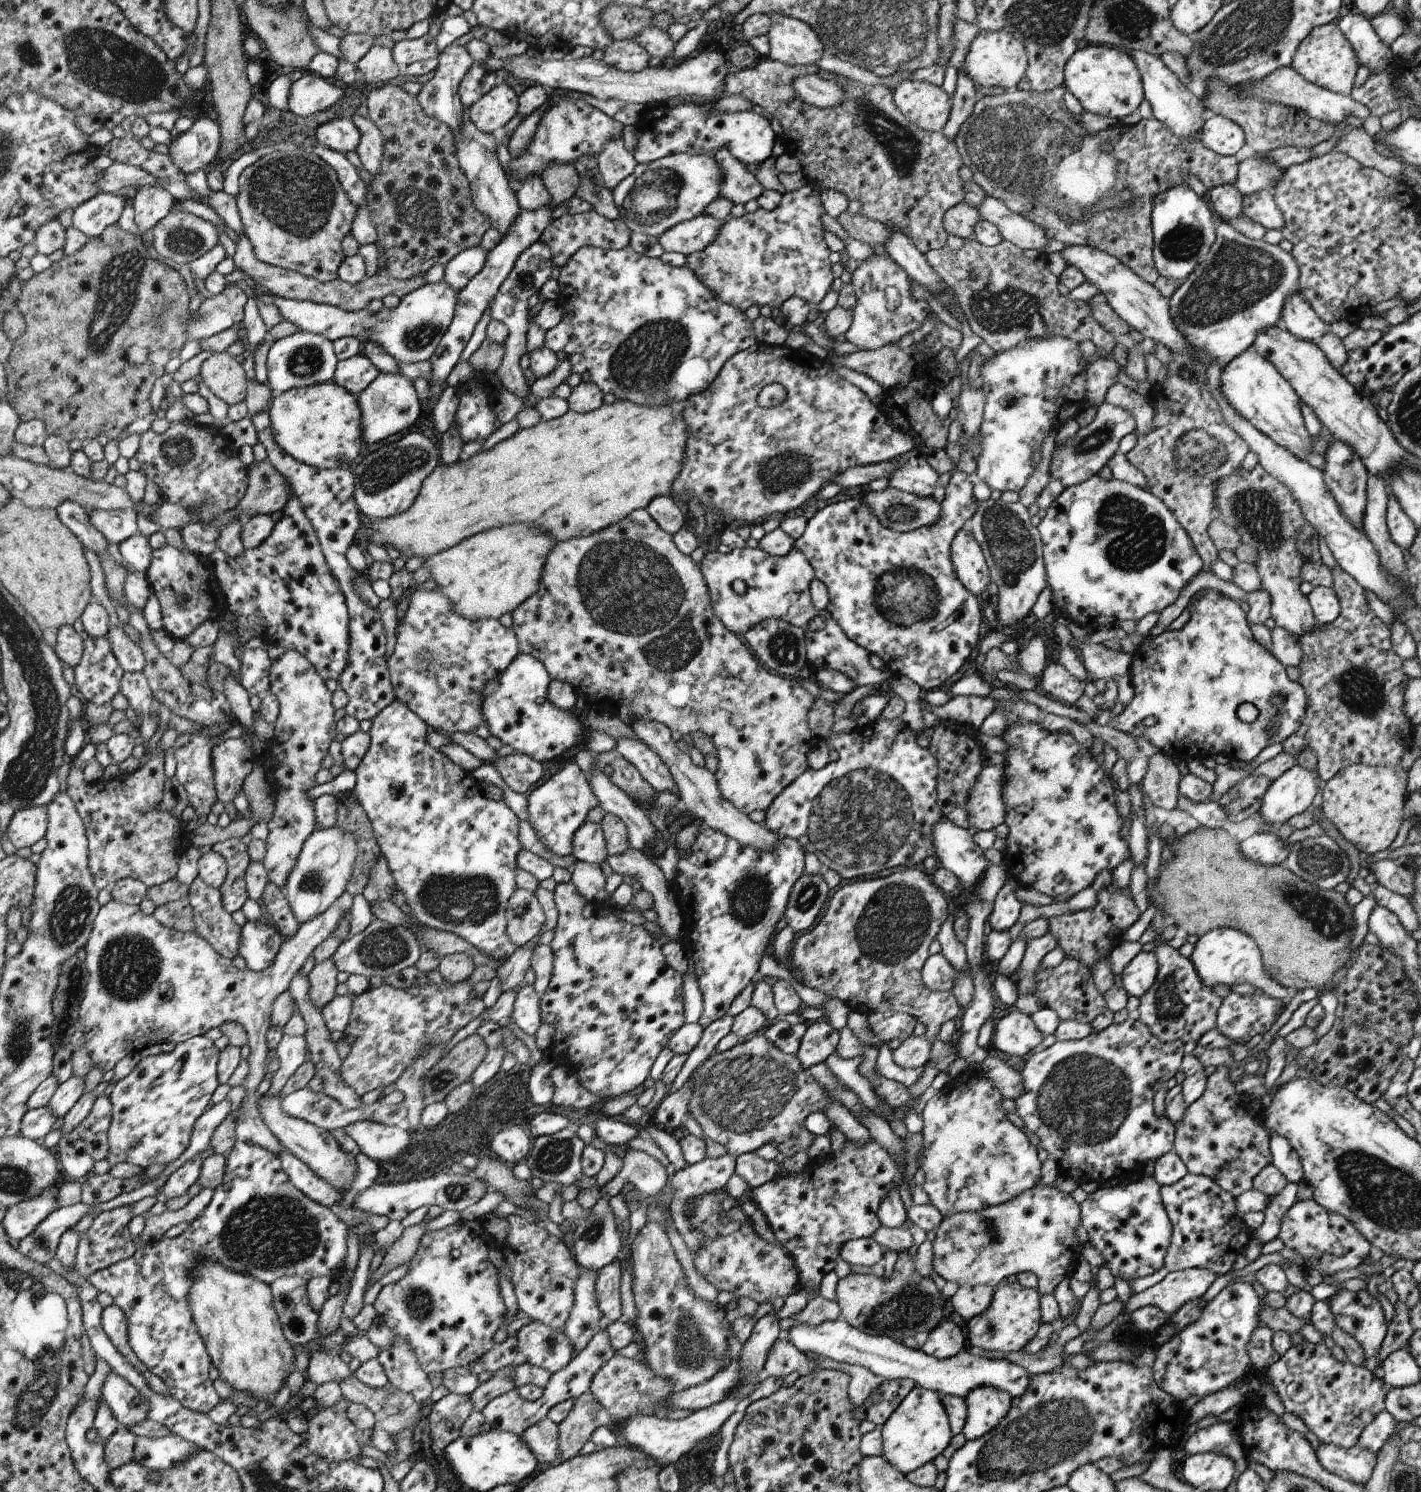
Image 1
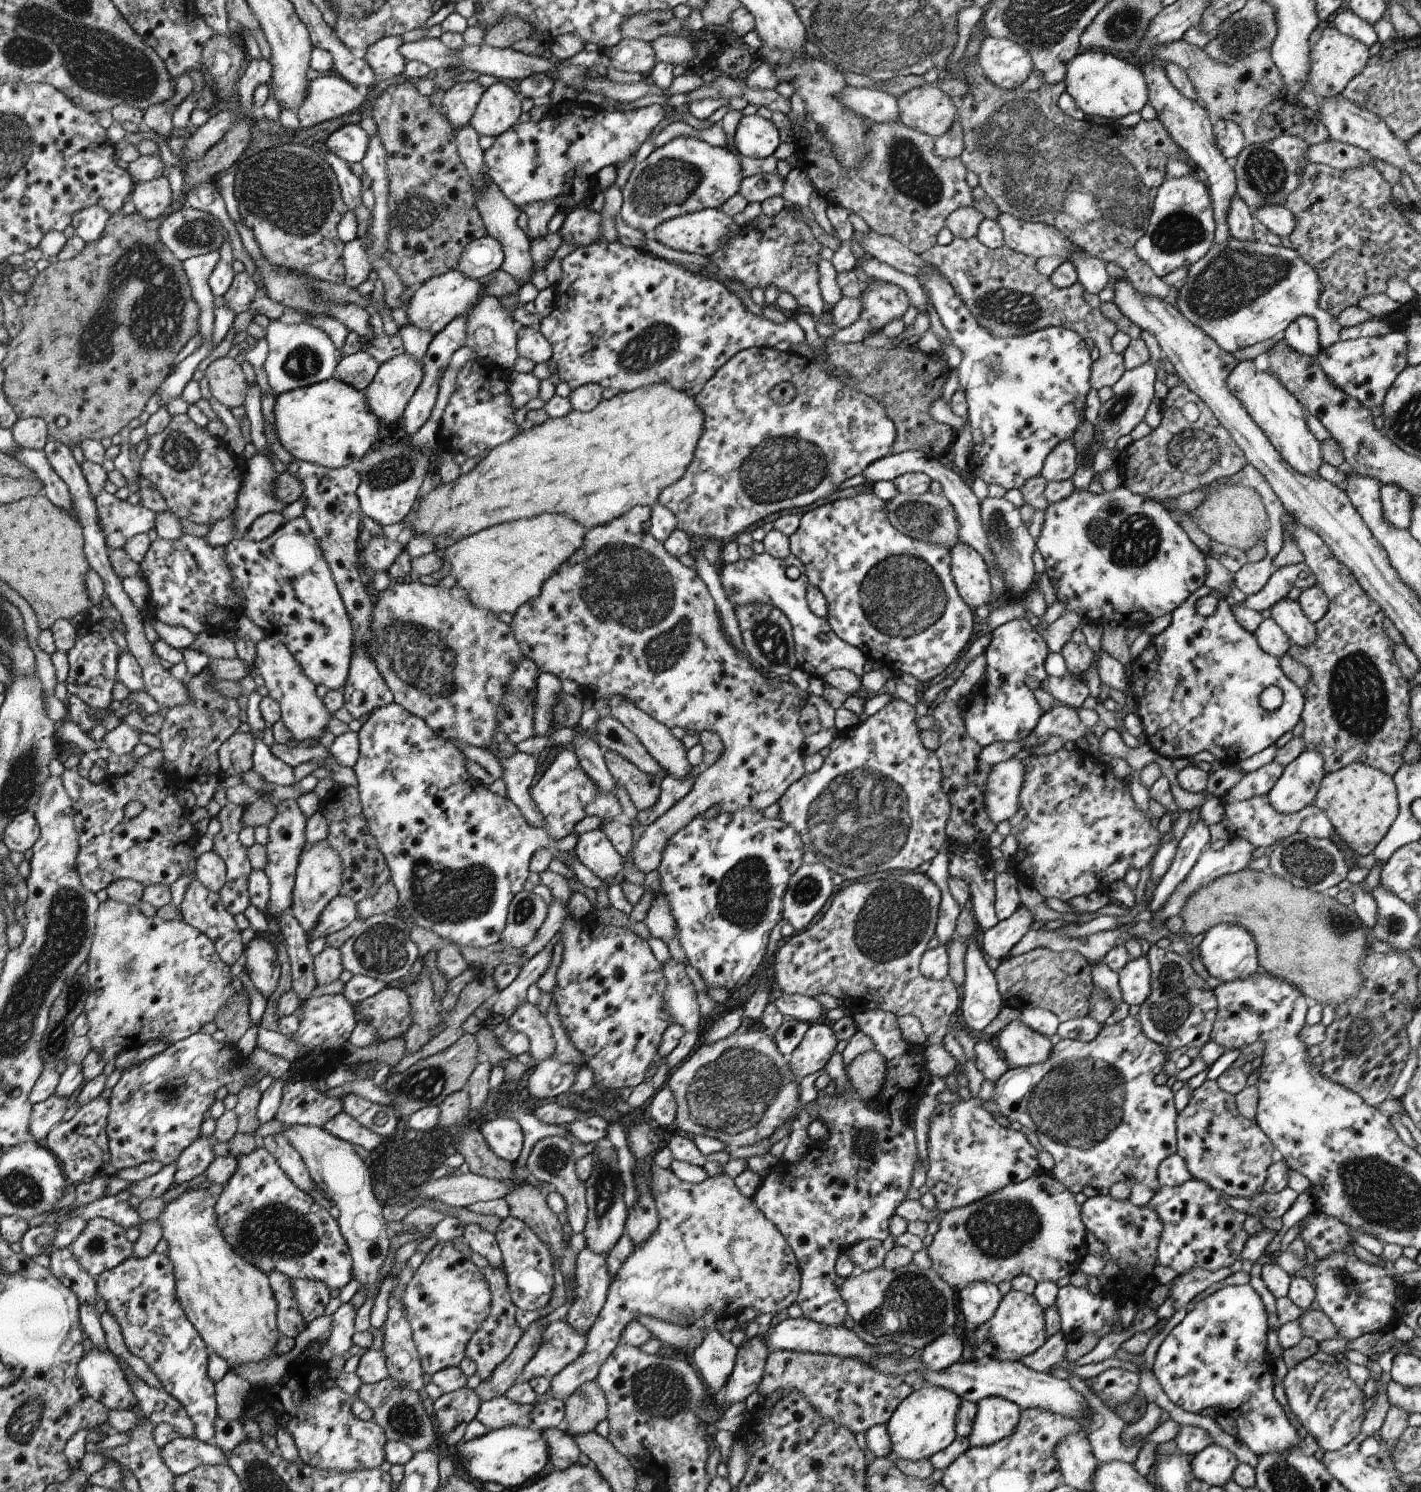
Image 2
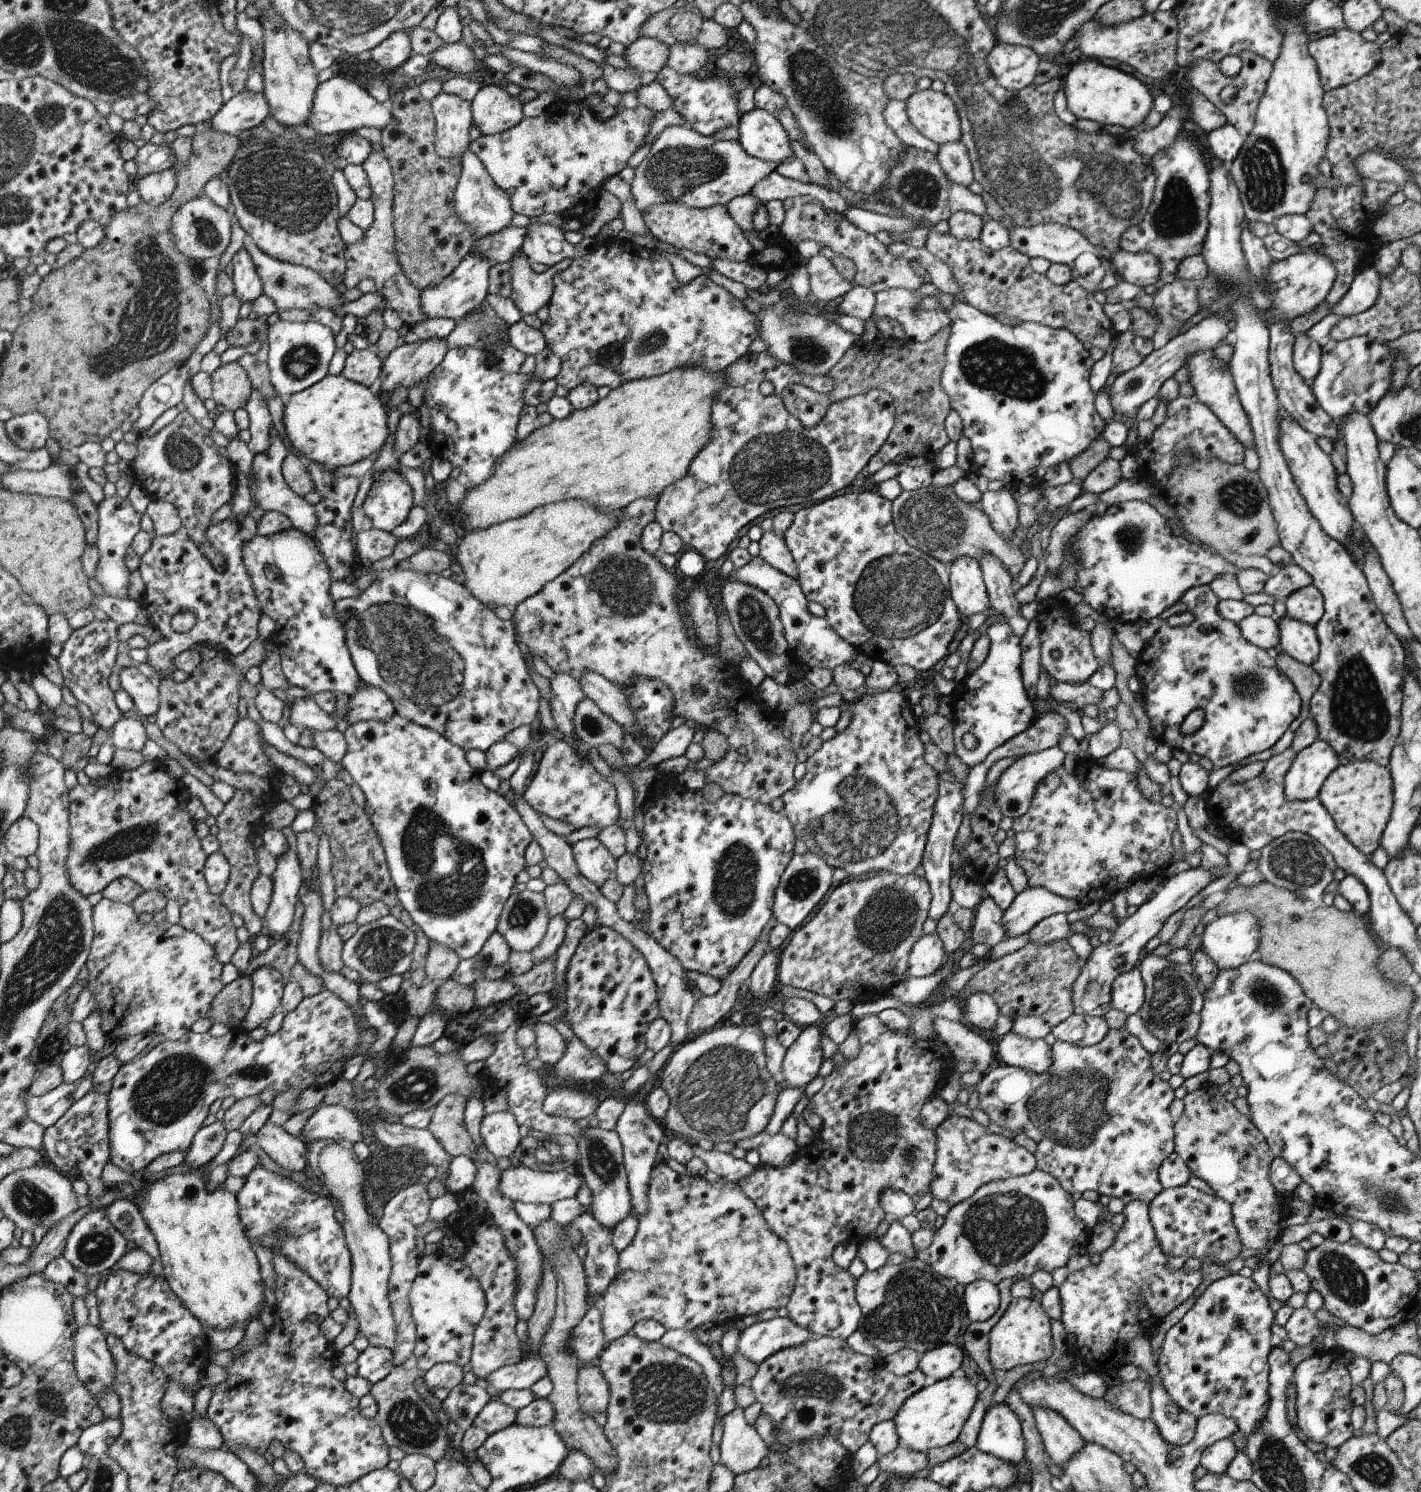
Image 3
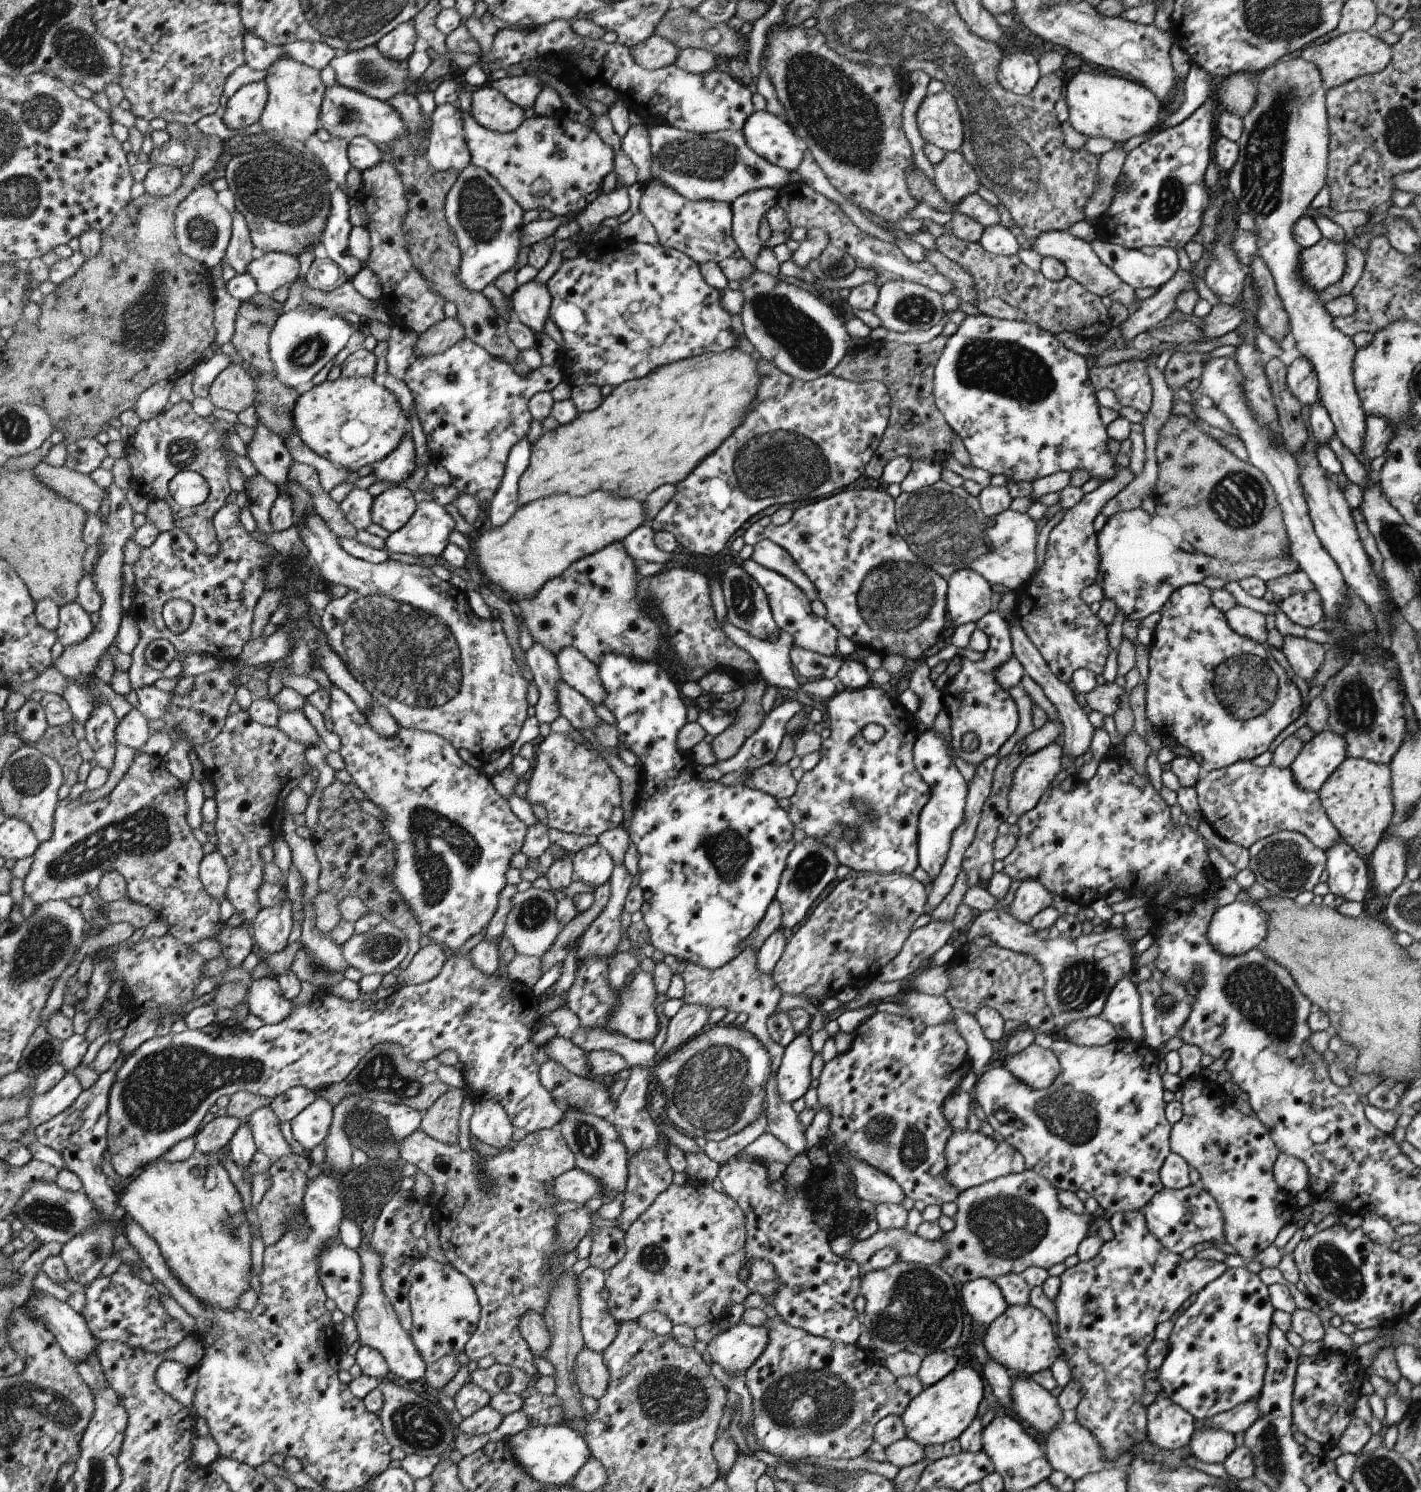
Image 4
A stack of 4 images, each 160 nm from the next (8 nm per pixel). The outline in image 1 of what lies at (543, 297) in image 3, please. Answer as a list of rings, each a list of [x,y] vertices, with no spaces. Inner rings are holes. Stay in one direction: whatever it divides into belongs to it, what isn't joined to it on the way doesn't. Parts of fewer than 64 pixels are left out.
[[[469,108],[464,110],[464,120],[460,132],[454,136],[459,152],[460,167],[466,172],[468,179],[471,180],[471,195],[474,196],[475,207],[478,208],[486,218],[490,220],[491,227],[498,230],[500,235],[508,236],[506,232],[510,226],[514,226],[516,216],[520,216],[521,209],[518,205],[516,192],[512,190],[507,174],[498,161],[496,156],[496,140],[492,134],[480,132],[470,120],[468,120]]]

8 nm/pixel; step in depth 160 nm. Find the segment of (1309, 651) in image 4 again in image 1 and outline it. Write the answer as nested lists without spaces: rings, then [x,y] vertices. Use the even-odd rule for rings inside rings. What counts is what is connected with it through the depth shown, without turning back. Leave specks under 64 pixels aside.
[[[1257,463],[1251,471],[1238,469],[1236,474],[1220,477],[1215,484],[1214,496],[1219,518],[1239,535],[1241,544],[1257,550],[1257,571],[1261,578],[1261,589],[1271,596],[1271,617],[1276,627],[1282,627],[1299,637],[1306,636],[1316,624],[1313,608],[1307,595],[1300,591],[1303,566],[1310,562],[1297,551],[1297,533],[1309,522],[1300,503],[1292,492],[1276,477]]]

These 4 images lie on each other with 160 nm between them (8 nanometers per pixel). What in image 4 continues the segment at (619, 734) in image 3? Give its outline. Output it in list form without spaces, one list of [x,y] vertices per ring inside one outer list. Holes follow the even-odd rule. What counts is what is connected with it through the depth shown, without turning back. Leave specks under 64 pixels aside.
[[[562,680],[556,686],[560,715],[567,718],[576,731],[594,731],[601,719],[596,715],[593,703]]]

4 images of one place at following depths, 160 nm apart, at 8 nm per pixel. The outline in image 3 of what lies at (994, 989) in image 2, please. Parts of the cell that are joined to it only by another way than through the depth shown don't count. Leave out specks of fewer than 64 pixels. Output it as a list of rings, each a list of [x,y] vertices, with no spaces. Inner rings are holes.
[[[976,992],[966,1000],[963,1006],[965,1023],[982,1031],[998,1029],[1002,1017],[992,996],[988,996],[985,992]]]

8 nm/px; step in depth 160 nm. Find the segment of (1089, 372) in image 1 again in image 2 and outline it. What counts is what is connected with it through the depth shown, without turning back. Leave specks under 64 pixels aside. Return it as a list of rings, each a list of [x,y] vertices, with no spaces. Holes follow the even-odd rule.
[[[977,237],[970,239],[954,238],[947,246],[935,245],[926,250],[922,259],[932,265],[941,276],[953,287],[956,295],[964,302],[964,305],[972,312],[972,315],[982,326],[1000,338],[1008,336],[1023,336],[1036,330],[1047,327],[1063,327],[1076,332],[1082,339],[1090,338],[1100,350],[1098,360],[1093,362],[1090,374],[1092,388],[1112,387],[1126,372],[1124,356],[1114,353],[1112,338],[1117,334],[1118,328],[1108,316],[1104,316],[1099,308],[1092,308],[1084,298],[1084,286],[1080,282],[1074,282],[1069,288],[1056,288],[1050,277],[1040,274],[1036,270],[1036,258],[1015,252],[1007,245],[1000,248],[990,249],[981,244]]]

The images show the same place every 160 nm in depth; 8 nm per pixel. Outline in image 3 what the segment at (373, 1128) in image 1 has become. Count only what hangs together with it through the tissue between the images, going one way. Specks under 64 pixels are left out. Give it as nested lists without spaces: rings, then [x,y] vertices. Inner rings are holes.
[[[322,1106],[308,1118],[299,1138],[304,1144],[316,1140],[348,1140],[357,1143],[364,1140],[365,1124],[357,1118],[358,1113],[344,1106]]]

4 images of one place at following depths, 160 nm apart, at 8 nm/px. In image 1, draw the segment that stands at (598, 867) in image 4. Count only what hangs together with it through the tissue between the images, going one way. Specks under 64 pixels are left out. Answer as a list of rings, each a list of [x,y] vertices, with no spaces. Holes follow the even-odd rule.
[[[585,822],[576,832],[572,846],[572,853],[578,861],[601,866],[602,862],[610,856],[606,848],[601,823]]]

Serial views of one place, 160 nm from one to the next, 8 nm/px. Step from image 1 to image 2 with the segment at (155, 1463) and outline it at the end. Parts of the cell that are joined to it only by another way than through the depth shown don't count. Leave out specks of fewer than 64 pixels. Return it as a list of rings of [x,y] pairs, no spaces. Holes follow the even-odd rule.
[[[173,1435],[164,1448],[164,1463],[175,1476],[184,1475],[199,1465],[227,1465],[228,1458],[213,1442],[204,1443],[195,1437]]]

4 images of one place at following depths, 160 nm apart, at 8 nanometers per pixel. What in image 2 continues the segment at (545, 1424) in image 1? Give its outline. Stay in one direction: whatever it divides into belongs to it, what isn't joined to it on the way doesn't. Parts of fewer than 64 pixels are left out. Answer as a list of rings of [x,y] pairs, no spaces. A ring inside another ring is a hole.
[[[563,1427],[546,1428],[542,1432],[547,1438],[547,1442],[551,1444],[550,1464],[556,1470],[566,1470],[579,1463],[581,1452],[576,1442]]]

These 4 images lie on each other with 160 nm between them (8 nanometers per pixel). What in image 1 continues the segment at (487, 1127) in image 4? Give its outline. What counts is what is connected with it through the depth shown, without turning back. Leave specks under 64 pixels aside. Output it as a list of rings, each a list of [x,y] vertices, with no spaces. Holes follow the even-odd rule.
[[[508,1126],[508,1128],[502,1128],[492,1138],[491,1146],[499,1160],[508,1165],[516,1166],[520,1160],[526,1159],[528,1152],[531,1152],[532,1142],[522,1132],[520,1126]]]

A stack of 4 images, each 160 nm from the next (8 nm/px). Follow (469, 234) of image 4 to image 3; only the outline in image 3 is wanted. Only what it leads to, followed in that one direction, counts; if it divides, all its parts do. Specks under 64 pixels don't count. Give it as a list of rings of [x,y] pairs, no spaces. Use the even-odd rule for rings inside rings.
[[[469,149],[464,152],[461,163],[463,164],[463,178],[460,178],[454,197],[456,214],[464,224],[472,226],[472,230],[475,230],[475,242],[480,242],[483,238],[491,237],[492,234],[498,234],[500,230],[507,229],[515,216],[515,210],[507,192],[495,183],[487,168]],[[475,250],[463,259],[463,263],[454,268],[454,272],[434,288],[423,291],[423,310],[428,319],[452,318],[462,320],[475,309],[479,309],[487,299],[490,284],[490,268],[495,265],[492,258]]]

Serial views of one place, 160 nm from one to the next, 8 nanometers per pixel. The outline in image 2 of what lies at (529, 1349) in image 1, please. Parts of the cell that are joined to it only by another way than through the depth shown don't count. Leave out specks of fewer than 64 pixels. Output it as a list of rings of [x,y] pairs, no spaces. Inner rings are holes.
[[[562,1319],[546,1325],[538,1352],[522,1370],[518,1381],[528,1383],[538,1377],[552,1380],[583,1354],[586,1336],[583,1331],[576,1330]]]

